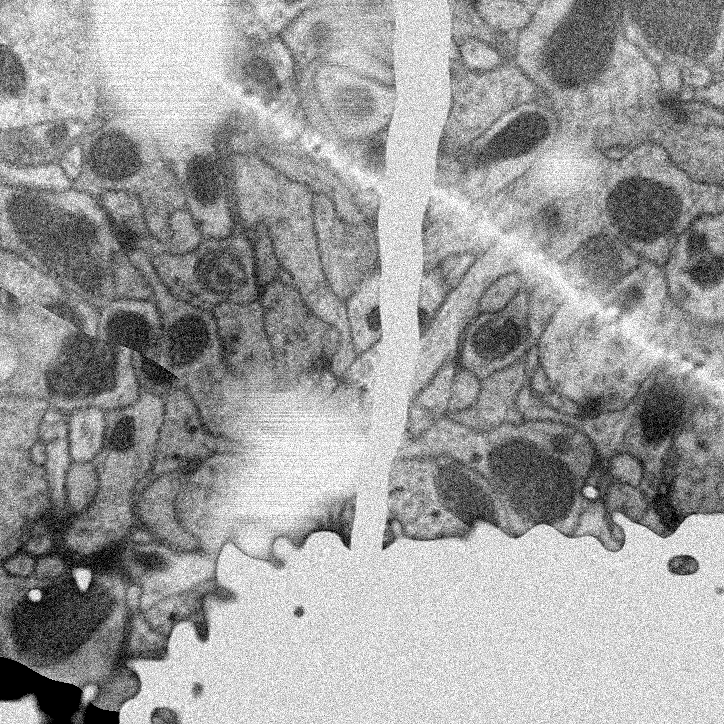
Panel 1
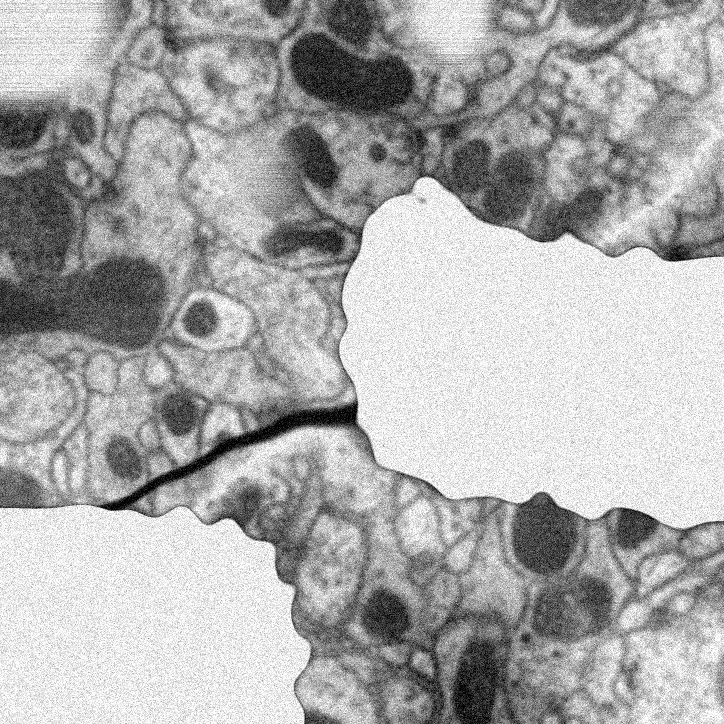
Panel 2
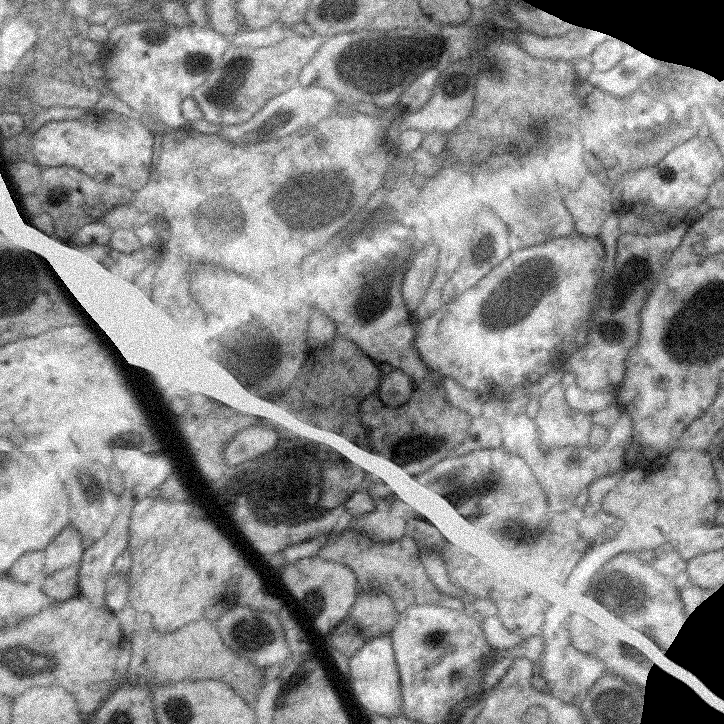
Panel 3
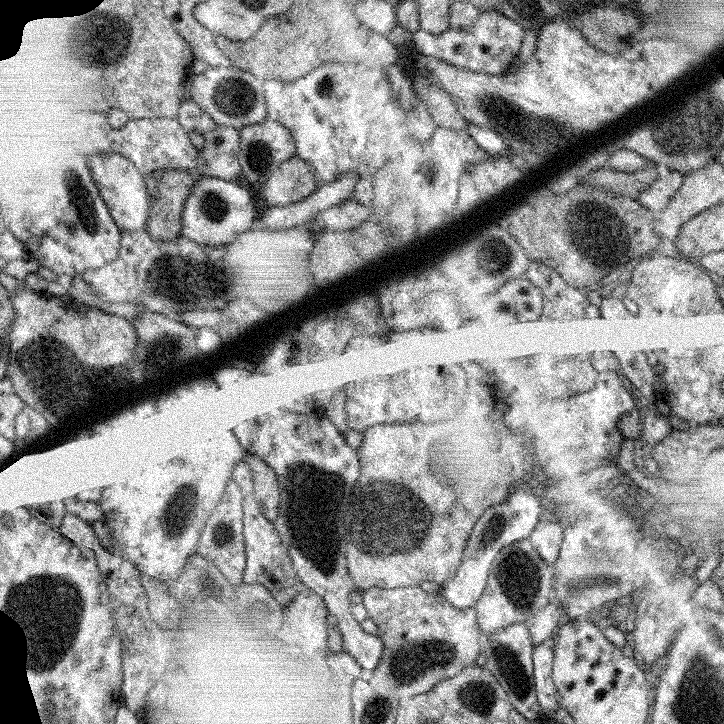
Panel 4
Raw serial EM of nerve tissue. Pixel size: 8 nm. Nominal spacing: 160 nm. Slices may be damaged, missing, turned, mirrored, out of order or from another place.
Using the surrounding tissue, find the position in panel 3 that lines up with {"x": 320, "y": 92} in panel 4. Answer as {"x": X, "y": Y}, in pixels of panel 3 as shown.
{"x": 188, "y": 597}

